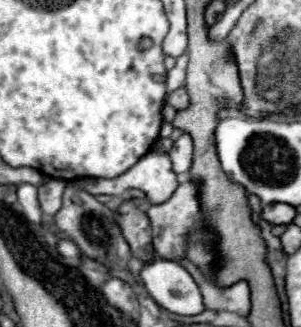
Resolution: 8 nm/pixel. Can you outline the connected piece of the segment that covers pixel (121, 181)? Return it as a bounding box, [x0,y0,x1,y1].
[74,152,178,204]

